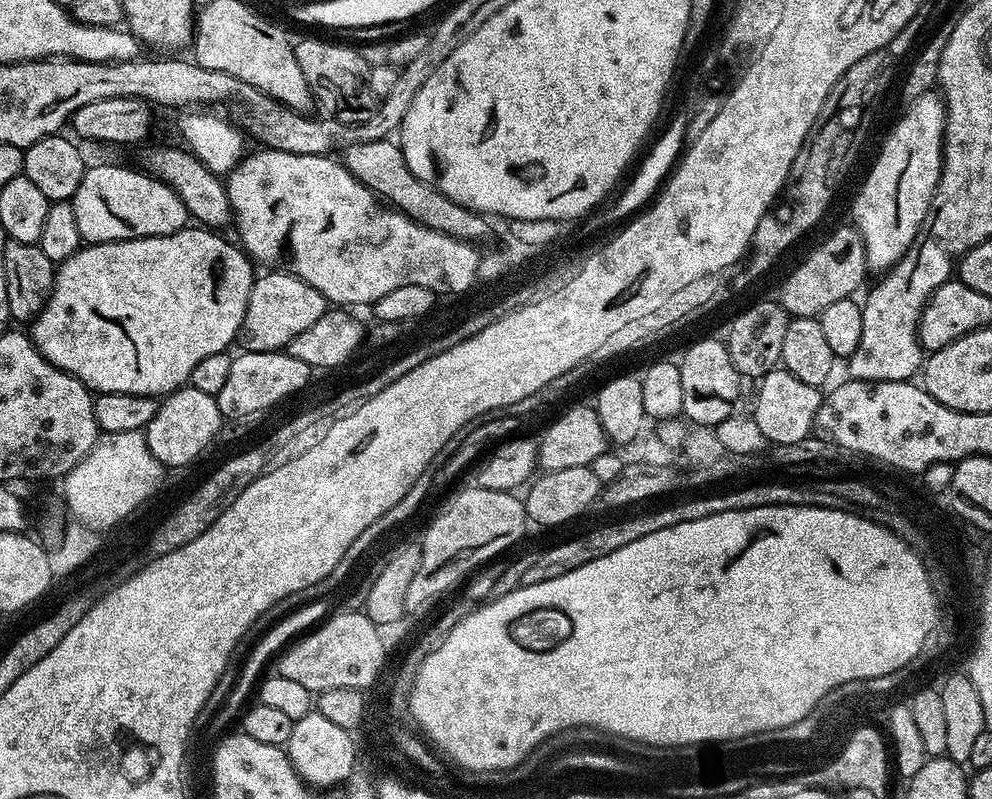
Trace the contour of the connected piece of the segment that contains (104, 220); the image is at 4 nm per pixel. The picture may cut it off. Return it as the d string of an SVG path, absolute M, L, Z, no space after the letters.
M96 164L87 169L78 184L78 190L72 195L74 218L78 221L81 241L88 244L105 244L115 240L137 240L143 236L165 236L189 227L190 217L182 198L163 180L156 179L147 171L135 172L132 168L123 168L120 164Z

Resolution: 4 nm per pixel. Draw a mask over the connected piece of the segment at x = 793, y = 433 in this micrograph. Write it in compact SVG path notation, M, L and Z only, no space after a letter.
M782 366L760 377L755 388L756 401L752 404L750 415L754 422L758 422L758 430L762 430L769 445L800 443L813 435L822 399L820 388L806 386L806 382L794 378L794 374L790 374Z

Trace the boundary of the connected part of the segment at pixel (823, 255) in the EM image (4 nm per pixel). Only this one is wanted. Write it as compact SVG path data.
M854 226L840 228L832 232L788 277L780 288L778 299L781 306L788 311L789 317L815 316L819 317L826 306L834 302L855 297L860 283L864 280L864 272L869 271L866 262L866 250L860 231Z

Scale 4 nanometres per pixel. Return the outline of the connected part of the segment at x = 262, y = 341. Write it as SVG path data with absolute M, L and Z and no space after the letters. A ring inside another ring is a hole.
M268 270L252 282L250 302L246 302L246 318L242 318L239 347L246 352L278 352L287 349L314 322L318 322L330 308L330 302L310 282L302 282L294 274L283 270Z

